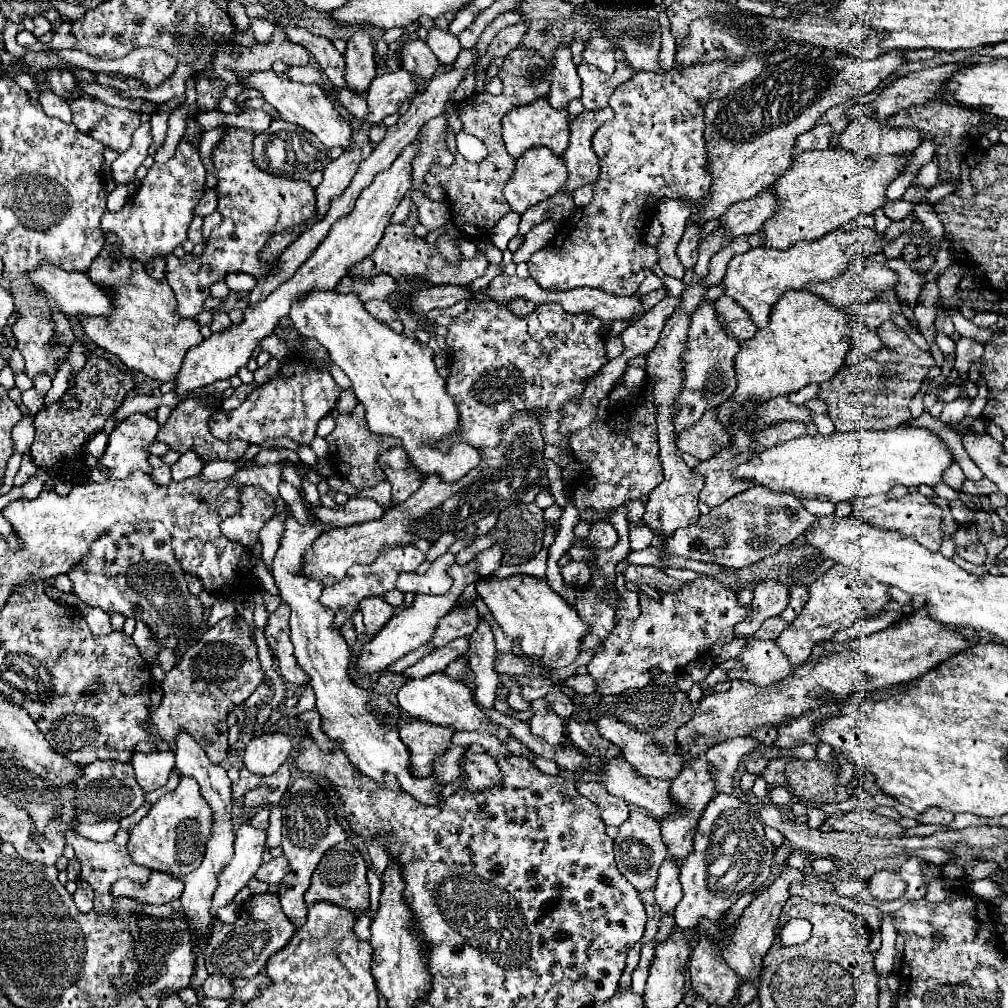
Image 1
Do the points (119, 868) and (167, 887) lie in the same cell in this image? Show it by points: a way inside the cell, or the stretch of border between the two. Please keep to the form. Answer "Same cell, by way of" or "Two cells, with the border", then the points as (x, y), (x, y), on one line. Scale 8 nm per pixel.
Two cells, with the border (112, 895), (109, 891), (114, 882), (122, 878), (131, 878), (135, 879), (136, 882), (145, 883), (145, 879), (148, 879), (148, 876), (154, 872)

